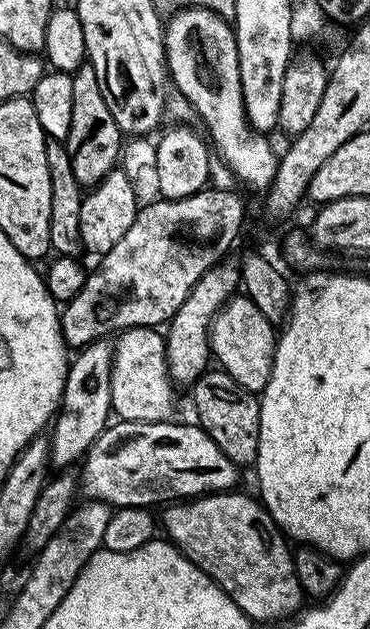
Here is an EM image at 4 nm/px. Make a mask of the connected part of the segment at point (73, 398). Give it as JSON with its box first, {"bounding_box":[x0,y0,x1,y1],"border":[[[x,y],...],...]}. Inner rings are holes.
{"bounding_box":[49,341,113,468],"border":[[[110,341],[91,342],[76,353],[79,354],[76,358],[74,355],[70,359],[63,389],[63,401],[59,404],[58,413],[49,430],[52,467],[71,468],[75,461],[76,465],[97,440],[97,436],[101,436],[101,432],[107,429],[113,414],[111,409],[112,349]]]}

